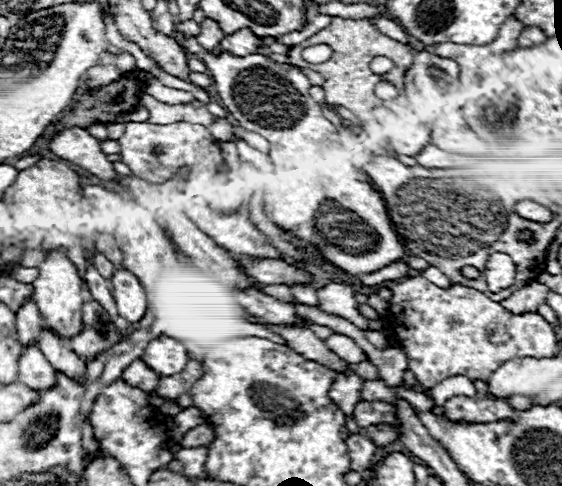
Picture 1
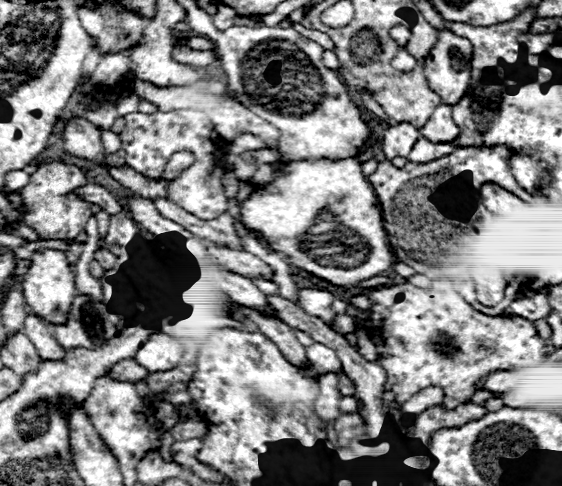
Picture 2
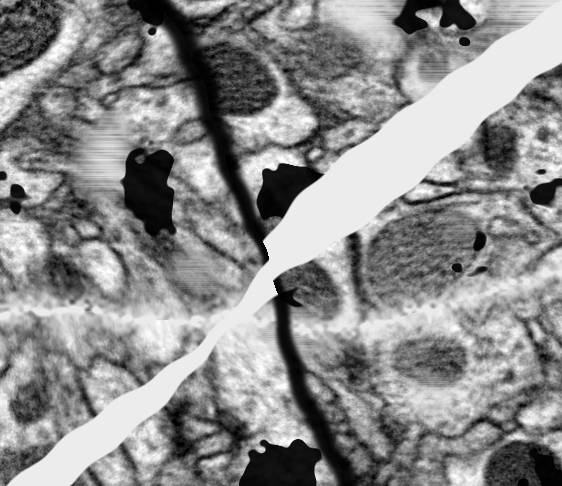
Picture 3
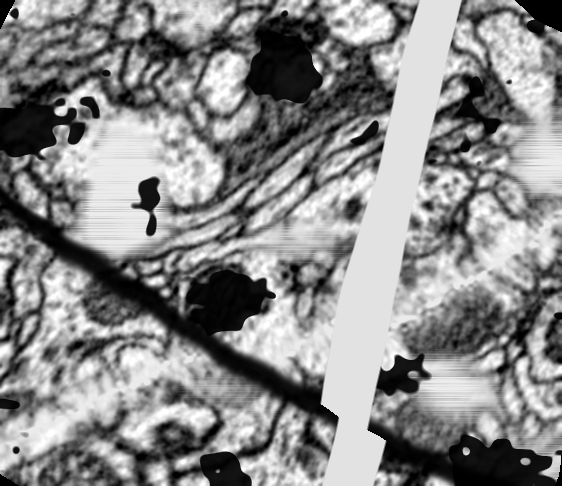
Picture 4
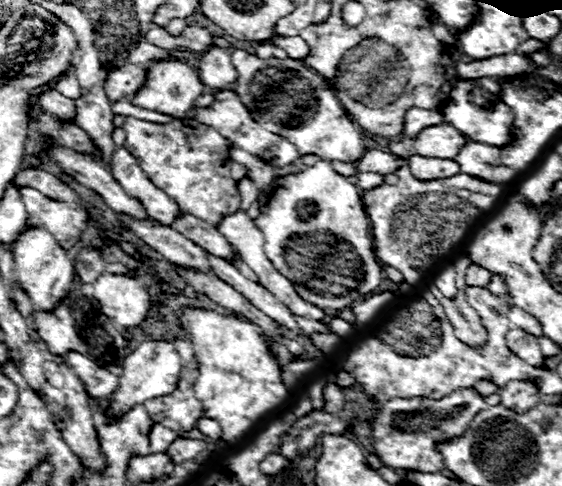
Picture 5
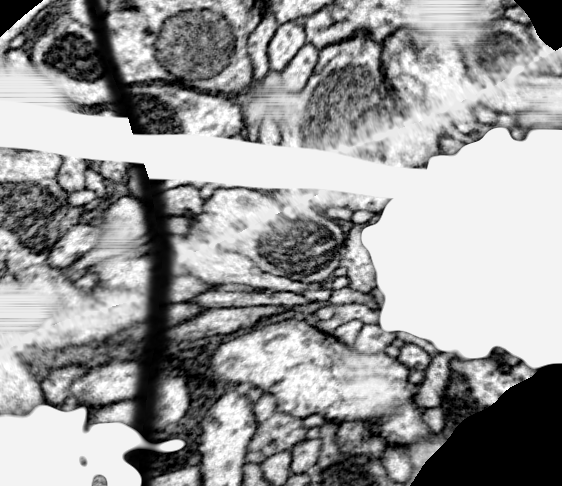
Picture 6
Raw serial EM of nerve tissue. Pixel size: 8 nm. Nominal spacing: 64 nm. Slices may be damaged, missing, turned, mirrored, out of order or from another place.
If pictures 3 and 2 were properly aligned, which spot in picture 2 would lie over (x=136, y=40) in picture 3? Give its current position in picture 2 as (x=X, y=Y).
(x=129, y=65)

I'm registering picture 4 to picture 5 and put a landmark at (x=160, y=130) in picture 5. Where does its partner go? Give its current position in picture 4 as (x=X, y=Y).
(x=447, y=202)

